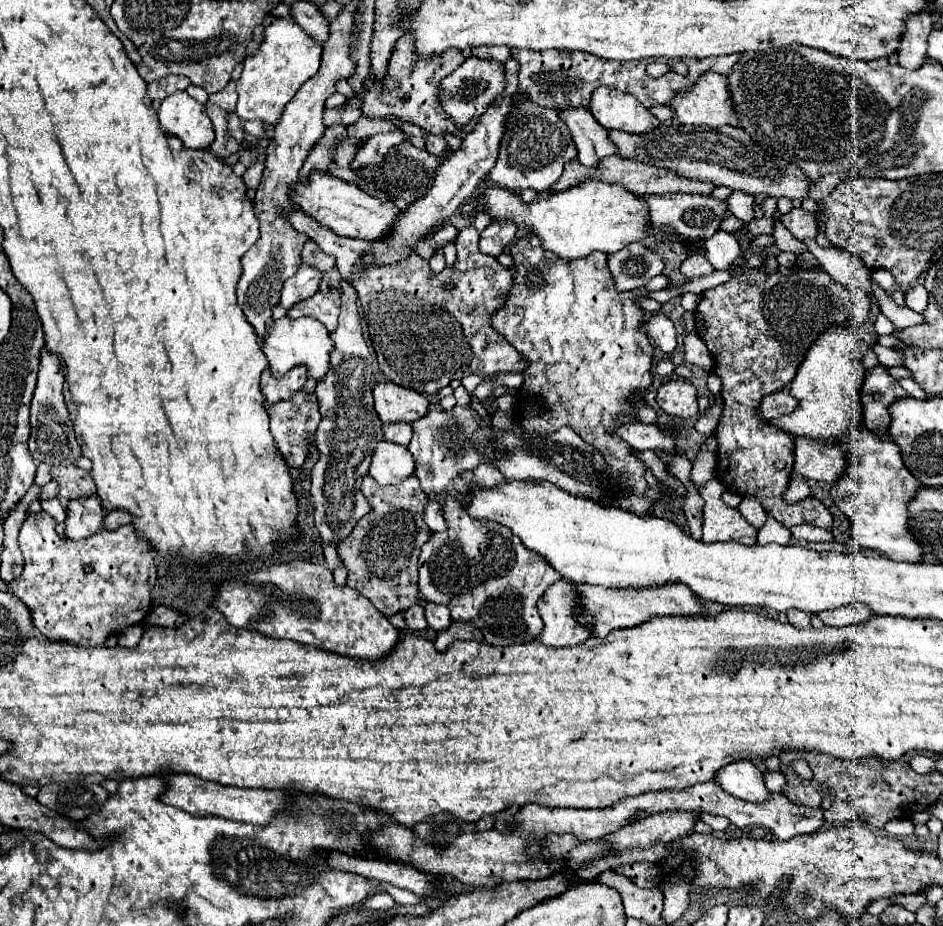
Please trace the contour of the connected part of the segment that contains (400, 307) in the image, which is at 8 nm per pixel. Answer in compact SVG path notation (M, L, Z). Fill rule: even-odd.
M294 211L290 223L314 239L322 251L334 255L342 279L358 291L376 361L392 383L422 395L434 395L452 379L462 379L470 373L496 375L526 371L526 357L502 339L490 321L492 313L504 307L504 297L514 285L512 273L494 257L480 253L480 231L472 225L458 235L458 263L436 275L430 271L428 261L414 253L398 263L358 267L364 255L370 253L370 243L342 239L328 227L318 225L318 221L304 211Z

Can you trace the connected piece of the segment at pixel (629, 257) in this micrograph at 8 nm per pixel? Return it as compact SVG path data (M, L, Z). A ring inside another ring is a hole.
M632 243L614 255L608 255L608 265L614 275L618 291L632 291L644 287L652 277L664 271L664 261L658 253L644 247L642 243Z

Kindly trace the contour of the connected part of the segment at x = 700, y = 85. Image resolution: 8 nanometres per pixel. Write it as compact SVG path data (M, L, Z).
M712 71L702 75L702 79L686 95L674 99L670 107L676 111L676 119L686 125L740 125L726 77Z

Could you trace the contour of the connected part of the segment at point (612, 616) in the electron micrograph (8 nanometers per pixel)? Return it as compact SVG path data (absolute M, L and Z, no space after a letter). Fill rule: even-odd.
M672 583L670 587L652 587L646 591L632 591L632 589L610 589L594 587L594 585L578 585L582 609L594 619L592 635L606 637L614 629L628 629L638 627L652 617L696 617L702 615L702 605L694 591L690 591L682 583Z

